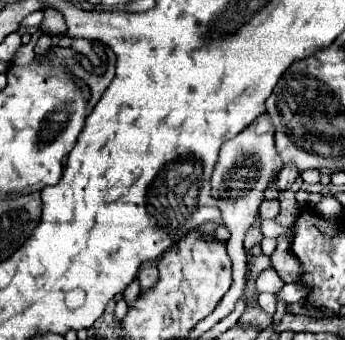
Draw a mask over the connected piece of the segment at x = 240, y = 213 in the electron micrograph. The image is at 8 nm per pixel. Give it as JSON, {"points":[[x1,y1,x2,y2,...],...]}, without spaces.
{"points":[[267,113,257,117,247,129,243,129,239,135,235,135,233,139,221,145,219,159,211,175,211,197,217,201,221,219,229,227,233,237,233,243,227,245,229,257,233,261,233,285,229,293,225,295,225,299,217,305,217,315,219,315,217,323,233,311,235,301,243,295,245,271,247,271,247,255,243,249,243,237,259,213,259,205,265,199,265,189,279,175,277,171,281,171,281,163,283,161,275,149,275,127]]}

